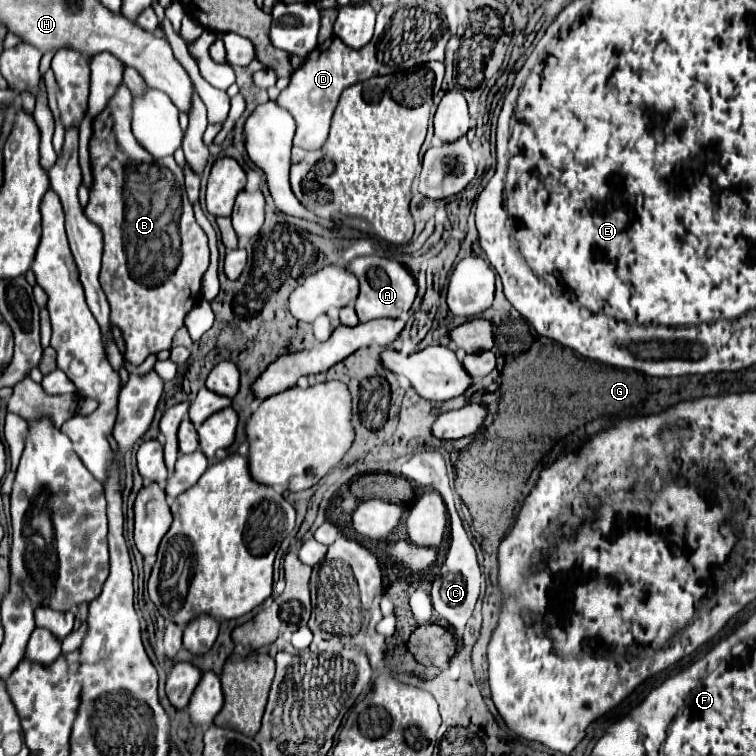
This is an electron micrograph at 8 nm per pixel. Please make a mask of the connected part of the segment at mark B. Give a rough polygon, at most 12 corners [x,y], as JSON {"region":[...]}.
{"region":[[90,139],[100,287],[140,365],[200,295],[208,237],[174,157]]}

